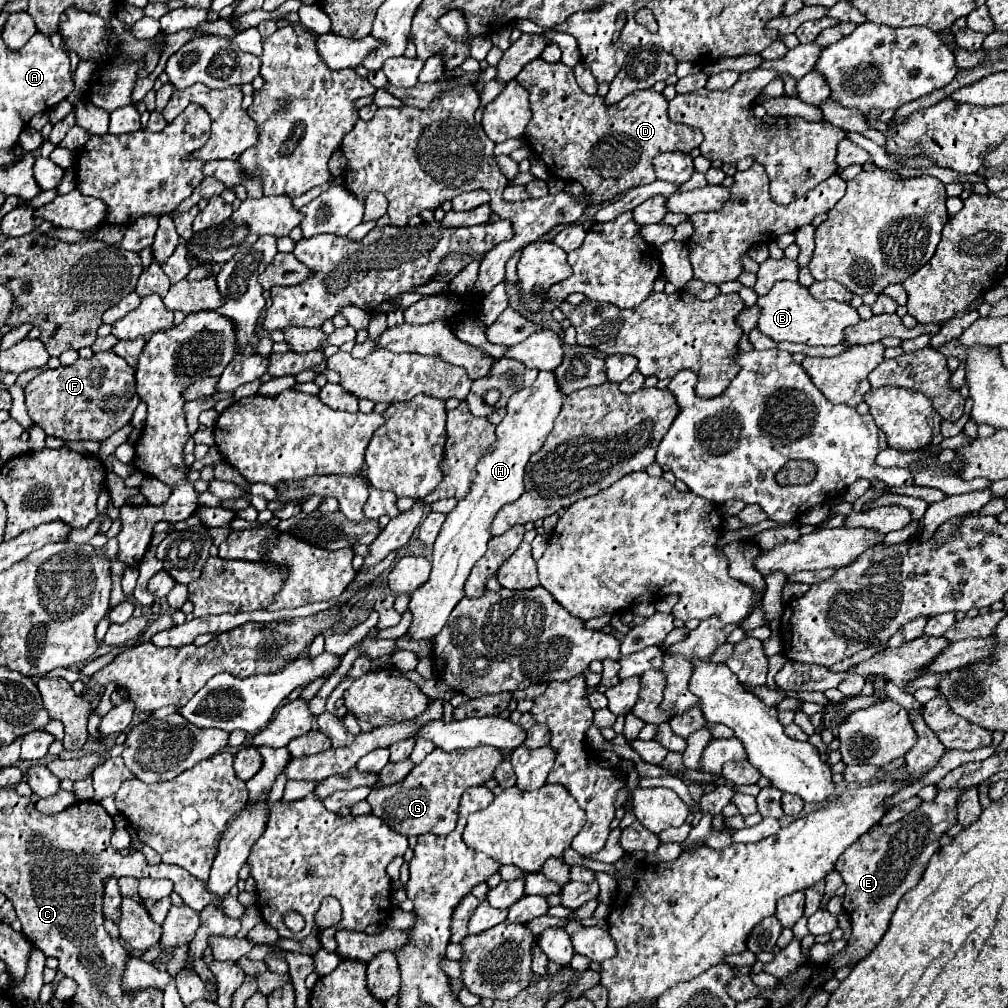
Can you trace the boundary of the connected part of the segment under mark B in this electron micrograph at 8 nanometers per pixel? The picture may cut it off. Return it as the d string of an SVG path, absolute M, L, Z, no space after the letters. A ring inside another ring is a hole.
M776 282L772 290L758 298L756 306L760 308L758 318L758 330L772 338L774 342L802 342L810 346L834 346L844 340L844 328L860 322L860 316L856 308L850 304L834 302L834 300L816 300L808 292L808 288L802 288L798 282Z

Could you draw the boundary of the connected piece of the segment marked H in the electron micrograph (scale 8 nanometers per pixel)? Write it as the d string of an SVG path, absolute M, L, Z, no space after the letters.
M540 372L532 386L516 392L508 406L504 420L496 426L496 442L484 452L484 458L476 464L476 478L470 492L458 500L456 508L446 514L446 520L438 532L432 552L432 572L430 578L412 592L408 610L412 612L412 624L408 636L412 640L432 640L446 624L454 606L464 598L464 582L470 576L472 566L486 552L490 540L490 524L504 504L514 502L524 492L524 468L534 452L542 448L546 436L550 434L556 416L564 404L564 394L558 390L552 372Z

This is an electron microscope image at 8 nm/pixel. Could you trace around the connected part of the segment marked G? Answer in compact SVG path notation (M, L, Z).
M490 746L454 750L454 752L444 752L440 748L434 748L422 760L422 764L412 768L412 772L402 782L372 790L366 800L374 816L382 818L392 830L404 836L420 836L426 832L448 834L456 826L458 802L462 792L472 786L482 786L486 780L490 780L500 760L502 760L502 752Z

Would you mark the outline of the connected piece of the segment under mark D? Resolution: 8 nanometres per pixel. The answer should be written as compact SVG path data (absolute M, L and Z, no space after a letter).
M536 58L528 62L520 74L516 76L516 82L528 90L530 94L530 110L532 110L532 120L528 122L524 130L524 138L530 144L532 152L538 154L550 174L560 180L576 180L592 194L592 206L610 202L624 194L630 188L636 188L640 184L650 184L656 180L652 160L660 152L690 152L700 146L702 142L702 132L692 126L676 124L668 118L666 114L666 98L658 94L656 90L636 90L628 96L624 96L618 104L604 106L602 96L590 96L580 90L576 84L572 68L564 66L562 62L548 64L542 58Z

